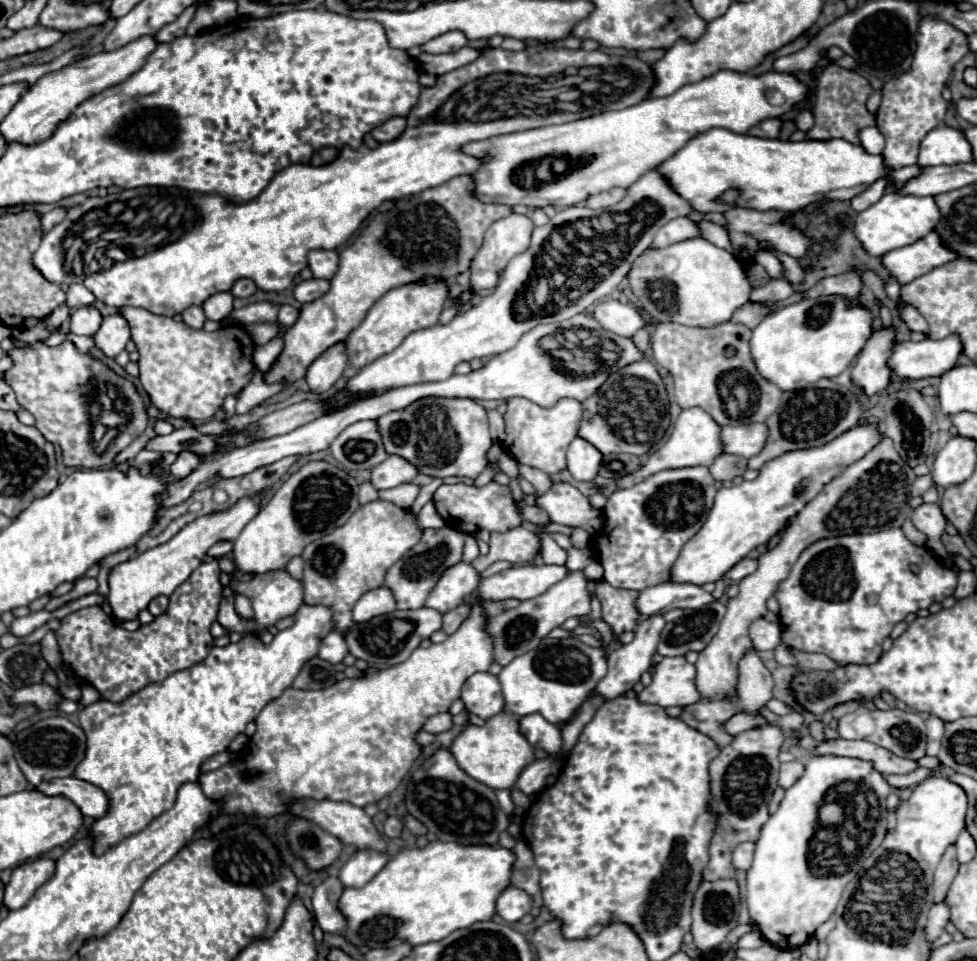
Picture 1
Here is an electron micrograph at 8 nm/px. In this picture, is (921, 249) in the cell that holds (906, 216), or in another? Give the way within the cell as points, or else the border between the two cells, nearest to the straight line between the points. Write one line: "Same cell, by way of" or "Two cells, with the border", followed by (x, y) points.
Two cells, with the border (881, 257), (892, 250), (913, 244), (916, 240), (924, 238), (924, 236), (927, 236), (932, 230), (936, 229)

